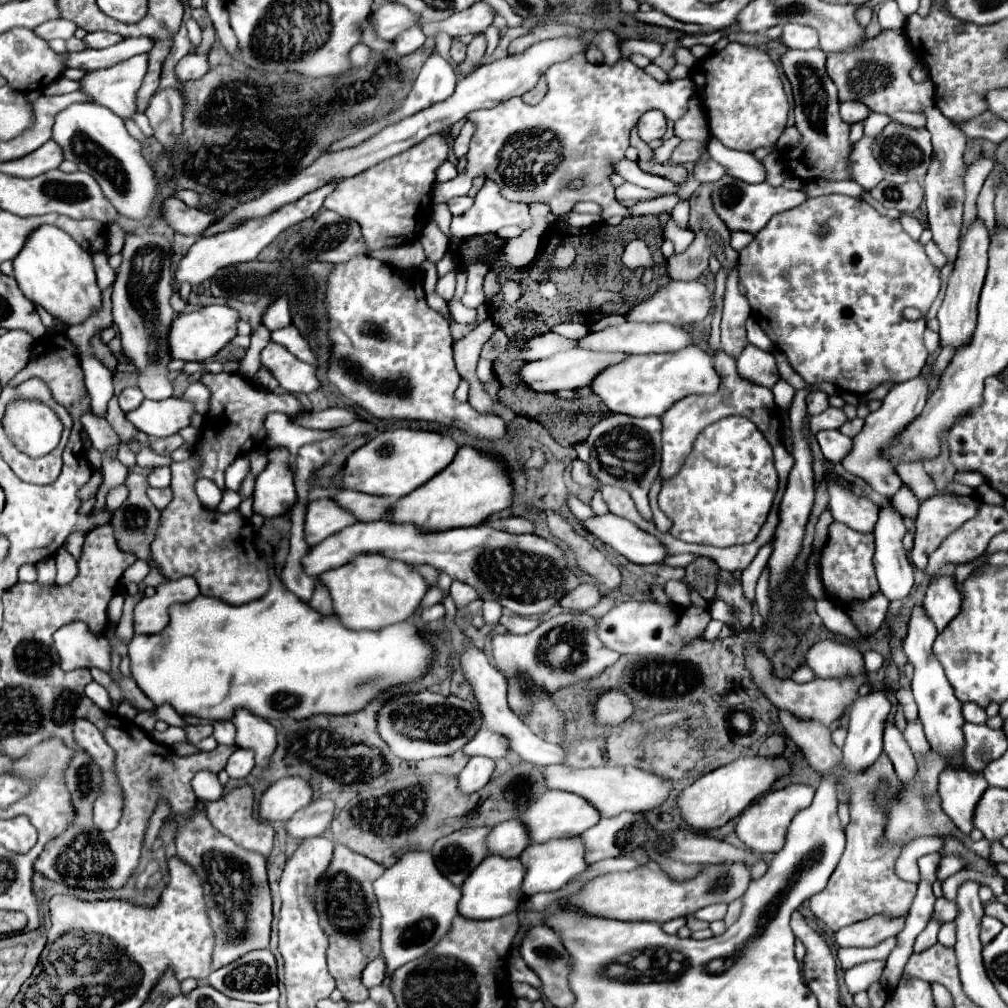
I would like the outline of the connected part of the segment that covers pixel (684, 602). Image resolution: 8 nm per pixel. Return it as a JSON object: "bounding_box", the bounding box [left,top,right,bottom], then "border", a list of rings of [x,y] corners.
{"bounding_box":[665,580,693,606],"border":[[[669,580],[669,582],[665,584],[665,592],[669,594],[669,598],[671,598],[673,604],[677,602],[677,606],[691,606],[691,604],[693,604],[693,602],[691,602],[689,588],[687,588],[683,582]]]}

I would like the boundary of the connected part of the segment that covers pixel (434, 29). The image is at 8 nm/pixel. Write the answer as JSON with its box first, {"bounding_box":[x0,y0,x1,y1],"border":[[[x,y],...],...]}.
{"bounding_box":[421,2,495,38],"border":[[[475,2],[467,10],[454,12],[447,20],[443,20],[443,22],[425,24],[421,28],[423,28],[423,32],[429,38],[435,38],[435,34],[439,34],[439,32],[445,32],[451,38],[457,38],[468,33],[478,34],[485,32],[492,24],[493,18],[495,18],[495,14],[493,14],[493,10],[491,10],[489,4]]]}

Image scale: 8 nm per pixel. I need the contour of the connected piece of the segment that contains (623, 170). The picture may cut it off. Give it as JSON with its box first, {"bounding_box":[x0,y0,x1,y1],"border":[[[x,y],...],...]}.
{"bounding_box":[615,158,679,194],"border":[[[627,158],[621,160],[621,162],[617,162],[615,170],[627,182],[633,182],[633,184],[643,186],[643,188],[651,188],[651,190],[659,190],[659,192],[667,192],[667,194],[677,194],[677,190],[679,190],[679,184],[675,184],[675,182],[671,182],[667,178],[661,178],[661,176],[645,174],[635,162],[631,162]]]}

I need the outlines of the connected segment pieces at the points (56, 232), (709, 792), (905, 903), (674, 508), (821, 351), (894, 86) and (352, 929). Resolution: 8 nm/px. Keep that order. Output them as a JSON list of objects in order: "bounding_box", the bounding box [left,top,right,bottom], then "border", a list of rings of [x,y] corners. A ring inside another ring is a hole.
[{"bounding_box":[13,226,101,326],"border":[[[57,226],[37,228],[29,236],[21,254],[13,260],[13,268],[21,292],[67,326],[81,324],[101,308],[101,288],[97,286],[91,254],[81,250],[81,246],[77,246],[77,242]]]},{"bounding_box":[677,756,791,830],"border":[[[745,756],[737,758],[705,776],[701,776],[695,784],[685,788],[679,798],[677,806],[681,816],[693,830],[711,830],[719,828],[725,822],[737,818],[755,798],[771,788],[771,784],[791,772],[791,764],[785,756],[763,758],[763,756]]]},{"bounding_box":[811,754,917,932],"border":[[[885,754],[877,758],[877,762],[859,772],[859,774],[845,774],[841,784],[849,790],[849,810],[851,822],[845,828],[847,834],[847,848],[837,864],[837,870],[831,874],[827,888],[821,894],[815,894],[811,902],[811,912],[825,922],[833,932],[847,924],[855,924],[859,920],[867,920],[875,914],[883,914],[889,918],[905,918],[909,914],[911,902],[915,898],[917,886],[897,878],[895,874],[895,860],[903,846],[893,842],[885,842],[885,814],[875,804],[875,792],[881,780],[897,786],[897,774]]]},{"bounding_box":[659,416,777,546],"border":[[[741,416],[707,426],[695,440],[681,470],[661,482],[659,508],[673,522],[671,536],[689,544],[735,546],[757,538],[777,492],[773,452],[757,426]]]},{"bounding_box":[739,194,941,394],"border":[[[829,194],[829,196],[817,196],[807,198],[801,206],[785,210],[775,214],[769,224],[759,230],[753,238],[753,242],[741,250],[739,254],[741,266],[739,266],[739,280],[745,286],[745,296],[749,300],[751,310],[757,312],[759,326],[765,330],[765,334],[773,340],[773,344],[789,358],[789,364],[793,370],[809,384],[819,382],[831,382],[839,390],[853,392],[853,394],[867,394],[873,388],[877,388],[883,382],[905,382],[921,374],[925,362],[927,362],[927,350],[923,346],[923,332],[925,332],[925,314],[931,308],[933,300],[939,294],[941,278],[939,270],[931,264],[931,260],[925,254],[925,246],[919,240],[913,240],[901,226],[899,220],[891,220],[887,216],[881,216],[873,206],[869,206],[863,200],[855,200],[851,196],[841,194]],[[905,308],[917,308],[923,316],[919,320],[907,320],[903,316]]]},{"bounding_box":[827,30,933,114],"border":[[[883,30],[875,38],[861,42],[845,52],[833,52],[827,56],[827,74],[839,90],[839,100],[857,100],[867,104],[871,112],[893,114],[899,110],[921,112],[933,106],[933,84],[917,84],[909,72],[915,66],[917,56],[913,54],[909,40],[903,30]]]},{"bounding_box":[315,844,385,1002],"border":[[[335,844],[331,864],[315,888],[319,924],[329,936],[329,972],[335,978],[337,988],[343,992],[343,998],[351,1002],[363,1002],[369,998],[369,990],[361,984],[361,972],[369,960],[381,956],[381,912],[373,894],[373,882],[383,872],[385,866],[373,862],[363,854],[351,852],[347,846]]]}]

